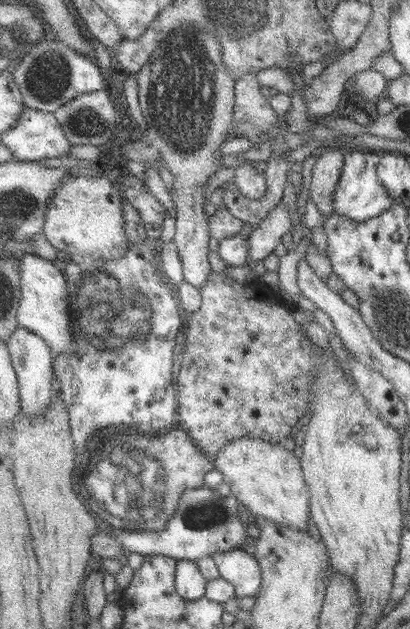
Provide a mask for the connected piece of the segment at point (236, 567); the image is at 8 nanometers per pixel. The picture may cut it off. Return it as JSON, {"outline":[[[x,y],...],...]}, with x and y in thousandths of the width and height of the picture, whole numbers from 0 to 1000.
{"outline":[[[583,871],[556,878],[527,878],[520,887],[539,917],[576,933],[578,949],[624,948],[644,925],[644,909],[620,881]]]}

